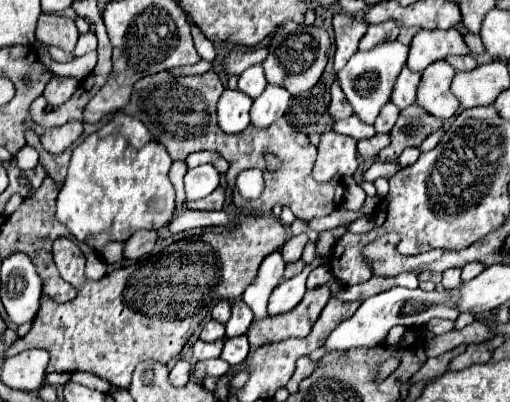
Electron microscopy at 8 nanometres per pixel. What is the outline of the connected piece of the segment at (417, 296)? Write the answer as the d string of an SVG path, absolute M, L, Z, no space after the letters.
M393 287L389 291L383 291L379 295L373 295L369 299L365 299L361 303L361 307L355 311L353 317L345 319L343 323L339 323L331 335L325 341L325 349L333 351L333 349L361 349L361 347L375 347L381 345L389 333L391 327L395 325L405 325L405 327L419 327L423 323L429 323L429 319L433 317L441 317L441 319L457 319L459 311L455 307L451 307L451 291L433 291L433 293L425 293L421 289L403 289L403 287Z

